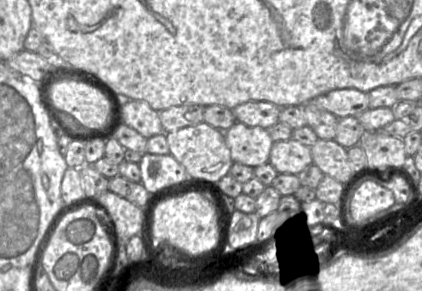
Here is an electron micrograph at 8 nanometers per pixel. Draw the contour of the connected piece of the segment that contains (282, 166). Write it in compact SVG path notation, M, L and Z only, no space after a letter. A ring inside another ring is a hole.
M293 139L273 142L269 163L278 174L298 175L312 164L311 149Z

